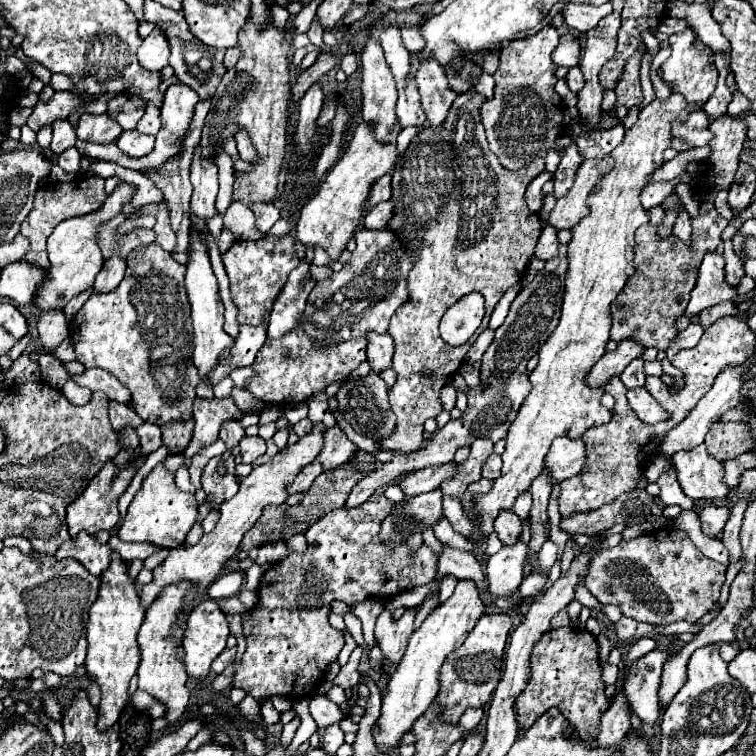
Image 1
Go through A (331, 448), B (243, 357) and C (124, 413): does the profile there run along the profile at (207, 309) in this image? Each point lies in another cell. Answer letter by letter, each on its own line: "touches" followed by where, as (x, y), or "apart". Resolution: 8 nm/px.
A: apart
B: touches (213, 369)
C: apart

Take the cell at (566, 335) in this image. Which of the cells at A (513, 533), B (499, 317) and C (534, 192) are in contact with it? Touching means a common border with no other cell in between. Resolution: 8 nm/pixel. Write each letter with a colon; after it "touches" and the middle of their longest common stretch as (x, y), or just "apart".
A: touches (497, 516)
B: apart
C: apart

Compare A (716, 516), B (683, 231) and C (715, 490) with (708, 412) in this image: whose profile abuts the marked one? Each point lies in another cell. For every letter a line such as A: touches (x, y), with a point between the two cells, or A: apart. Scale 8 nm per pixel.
A: apart
B: apart
C: touches (686, 450)

